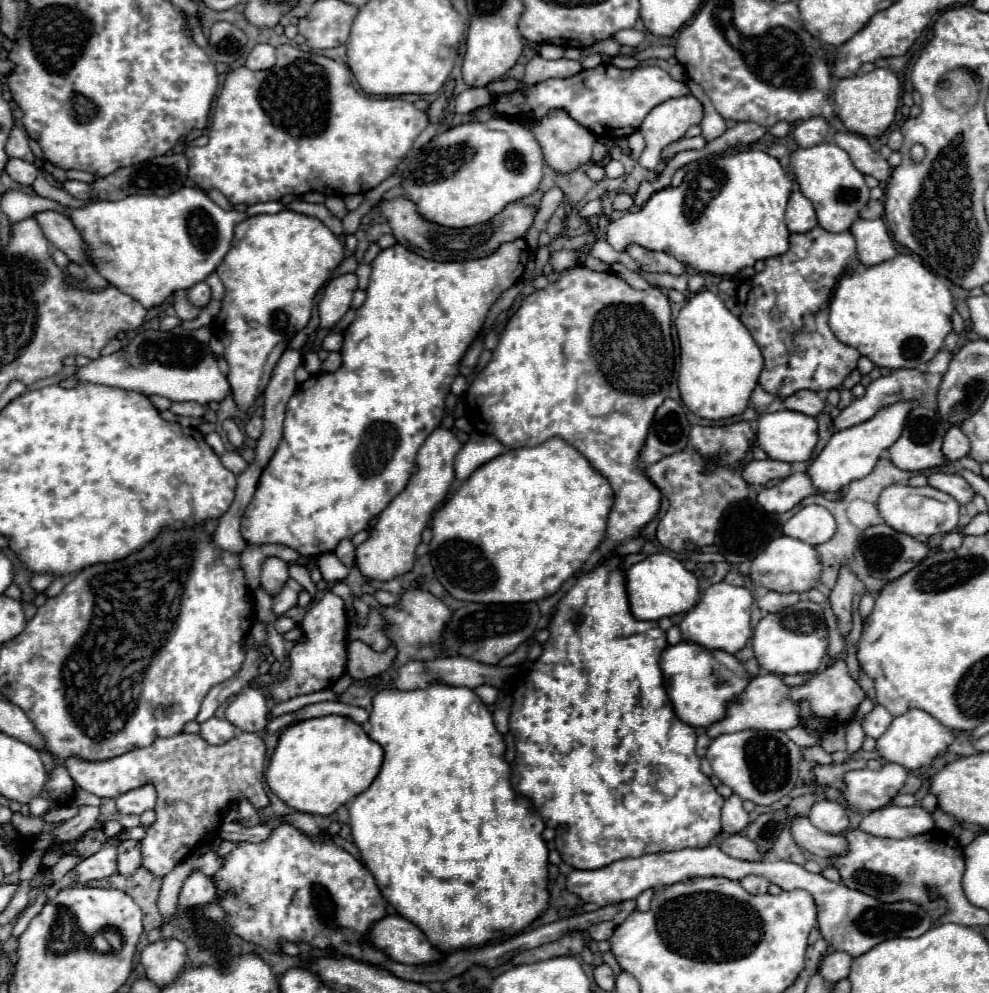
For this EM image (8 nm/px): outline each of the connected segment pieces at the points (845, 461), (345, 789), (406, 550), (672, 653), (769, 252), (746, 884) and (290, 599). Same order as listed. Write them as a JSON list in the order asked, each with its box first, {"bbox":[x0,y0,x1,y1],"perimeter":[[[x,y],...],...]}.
[{"bbox":[807,400,913,492],"perimeter":[[[901,400],[895,404],[883,406],[873,418],[869,418],[853,428],[835,432],[831,436],[831,440],[827,442],[827,446],[823,448],[823,452],[817,456],[817,460],[807,470],[813,484],[821,492],[833,492],[833,490],[841,490],[843,486],[847,486],[853,480],[865,478],[875,468],[881,452],[887,450],[901,436],[905,420],[911,410],[913,410],[913,400]]]},{"bbox":[267,716,383,816],"perimeter":[[[323,716],[287,726],[267,768],[269,790],[289,808],[305,814],[331,816],[339,806],[367,790],[379,774],[383,750],[365,730],[345,716]]]},{"bbox":[357,426,461,580],"perimeter":[[[437,426],[423,446],[417,452],[415,466],[417,470],[411,474],[403,492],[399,492],[389,506],[379,514],[377,524],[369,532],[369,538],[357,546],[357,566],[363,576],[371,580],[391,580],[399,574],[405,574],[413,568],[415,562],[415,548],[421,542],[421,532],[425,530],[433,510],[449,492],[449,486],[455,478],[453,462],[455,454],[459,452],[461,442],[449,428]]]},{"bbox":[659,642,751,728],"perimeter":[[[693,642],[667,646],[661,654],[659,666],[675,714],[693,728],[709,728],[711,724],[725,718],[727,704],[737,700],[751,680],[751,674],[747,672],[743,662],[733,654],[725,650],[707,650],[701,644]]]},{"bbox":[607,150,791,276],"perimeter":[[[745,150],[731,156],[717,156],[699,160],[699,184],[697,166],[689,170],[677,188],[663,188],[655,192],[643,208],[635,212],[625,212],[607,226],[607,242],[615,250],[627,250],[631,244],[643,246],[647,250],[659,250],[675,256],[697,272],[727,274],[733,276],[745,266],[753,266],[757,260],[765,260],[777,254],[785,254],[789,248],[789,230],[785,226],[785,206],[791,194],[791,178],[785,174],[781,164],[761,150]]]},{"bbox":[741,876,769,894],"perimeter":[[[745,876],[741,878],[741,886],[745,890],[749,890],[749,894],[765,894],[767,892],[767,886],[769,886],[769,880],[763,878],[763,876]]]},{"bbox":[273,578,301,614],"perimeter":[[[289,578],[285,582],[285,586],[281,588],[281,592],[273,598],[273,612],[275,614],[285,614],[291,606],[297,604],[297,596],[301,592],[301,584],[297,584],[293,578]]]}]

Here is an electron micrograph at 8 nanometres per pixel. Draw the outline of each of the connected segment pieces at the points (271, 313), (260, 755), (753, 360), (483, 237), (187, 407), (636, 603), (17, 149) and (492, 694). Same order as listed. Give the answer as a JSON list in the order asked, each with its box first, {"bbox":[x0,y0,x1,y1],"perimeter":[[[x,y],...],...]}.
[{"bbox":[213,210,343,412],"perimeter":[[[281,210],[277,214],[257,214],[235,226],[235,236],[229,252],[217,268],[217,276],[225,286],[225,298],[213,326],[215,336],[225,346],[225,360],[229,364],[231,394],[241,412],[247,412],[259,394],[263,394],[273,366],[281,358],[287,342],[307,326],[313,310],[313,298],[317,290],[329,280],[333,270],[343,260],[343,244],[331,230],[317,218],[305,216],[293,210]]]},{"bbox":[65,732,269,878],"perimeter":[[[241,732],[221,746],[207,744],[199,734],[177,734],[157,738],[147,748],[135,748],[109,760],[91,762],[79,756],[69,756],[65,758],[65,766],[77,786],[99,798],[117,798],[117,794],[143,786],[145,782],[155,784],[159,794],[155,806],[157,822],[141,840],[141,852],[143,866],[161,878],[183,862],[197,844],[213,840],[219,814],[227,804],[247,798],[255,808],[263,808],[269,802],[263,790],[265,742],[259,734],[249,732]]]},{"bbox":[675,290,763,420],"perimeter":[[[709,290],[697,292],[685,302],[675,318],[675,328],[681,348],[679,392],[683,404],[707,420],[741,414],[763,368],[763,356],[751,332],[725,308],[721,296]]]},{"bbox":[379,196,537,260],"perimeter":[[[405,196],[383,200],[379,204],[379,212],[387,218],[387,222],[393,230],[393,236],[397,238],[399,244],[405,244],[407,248],[411,248],[415,252],[421,250],[423,254],[427,254],[429,258],[435,258],[435,260],[469,260],[469,258],[489,256],[493,250],[497,250],[497,246],[501,242],[525,238],[529,226],[533,224],[537,210],[533,206],[523,206],[521,202],[513,202],[513,204],[505,206],[489,222],[471,226],[471,228],[447,228],[447,226],[435,224],[435,222],[429,222],[417,212],[415,202],[411,202]]]},{"bbox":[169,402,207,418],"perimeter":[[[173,402],[169,408],[177,416],[191,416],[191,418],[203,418],[207,412],[207,406],[197,402]]]},{"bbox":[625,552,699,620],"perimeter":[[[665,552],[651,554],[645,560],[633,564],[625,572],[625,588],[627,588],[631,614],[637,620],[659,620],[663,616],[689,612],[699,600],[697,576],[691,574],[689,570],[685,570],[677,558],[673,558]]]},{"bbox":[5,126,35,162],"perimeter":[[[13,126],[5,150],[7,150],[7,154],[11,158],[21,158],[21,160],[27,160],[27,162],[35,160],[33,152],[29,148],[29,136],[27,136],[27,132],[21,126]]]},{"bbox":[475,686,499,704],"perimeter":[[[479,686],[479,688],[475,690],[475,694],[477,694],[485,704],[495,704],[499,690],[493,688],[493,686]]]}]

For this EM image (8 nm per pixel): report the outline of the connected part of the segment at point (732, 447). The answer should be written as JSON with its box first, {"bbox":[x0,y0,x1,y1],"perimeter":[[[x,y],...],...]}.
{"bbox":[643,420,755,552],"perimeter":[[[745,420],[729,426],[693,426],[689,434],[689,450],[665,456],[653,466],[643,468],[661,496],[669,500],[669,510],[657,524],[657,540],[661,546],[673,552],[685,552],[687,544],[697,548],[713,544],[723,510],[731,502],[749,496],[749,484],[743,480],[741,472],[753,458],[753,444],[755,432]]]}

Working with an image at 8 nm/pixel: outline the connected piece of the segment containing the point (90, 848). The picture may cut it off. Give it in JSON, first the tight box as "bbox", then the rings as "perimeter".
{"bbox":[73,830,105,858],"perimeter":[[[89,830],[81,842],[77,842],[77,846],[73,848],[73,852],[79,852],[83,858],[87,858],[89,854],[95,854],[99,848],[101,848],[101,842],[105,842],[105,834],[103,832],[95,832],[95,830]]]}

